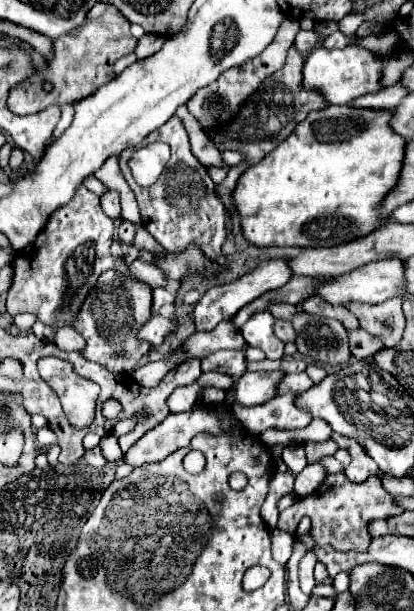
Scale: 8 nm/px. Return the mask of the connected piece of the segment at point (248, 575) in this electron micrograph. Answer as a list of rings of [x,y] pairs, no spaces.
[[[253,566],[246,571],[243,577],[243,589],[246,592],[254,591],[266,582],[269,577],[269,571],[263,566]]]

